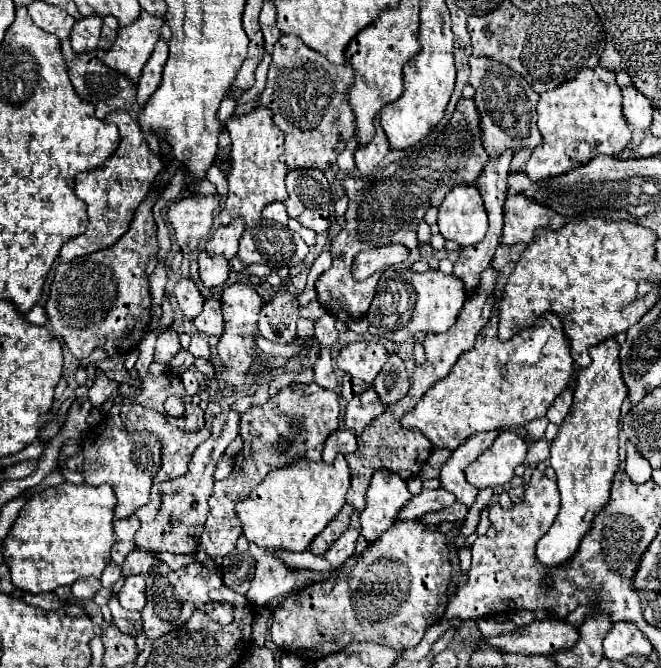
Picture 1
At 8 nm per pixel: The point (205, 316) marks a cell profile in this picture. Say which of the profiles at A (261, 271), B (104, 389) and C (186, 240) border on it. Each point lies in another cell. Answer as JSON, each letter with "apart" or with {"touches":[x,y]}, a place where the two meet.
{"A":"apart","B":"apart","C":"apart"}

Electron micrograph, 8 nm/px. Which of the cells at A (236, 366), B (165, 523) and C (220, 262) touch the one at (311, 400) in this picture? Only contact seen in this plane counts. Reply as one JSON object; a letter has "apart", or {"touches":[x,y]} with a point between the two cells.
{"A":"apart","B":{"touches":[207,514]},"C":"apart"}

